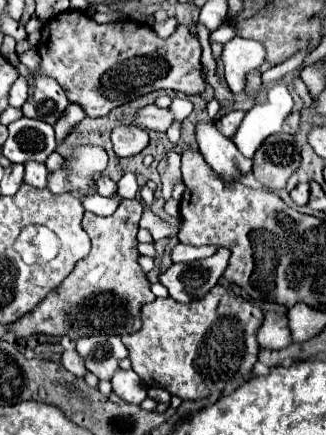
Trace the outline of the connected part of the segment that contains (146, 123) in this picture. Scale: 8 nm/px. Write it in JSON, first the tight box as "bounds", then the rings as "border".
{"bounds":[134,105,172,133],"border":[[[146,105],[142,109],[138,109],[136,113],[136,119],[134,119],[134,125],[142,127],[142,129],[148,129],[148,131],[160,131],[160,133],[166,133],[168,127],[172,125],[172,113],[170,109],[160,109],[156,105]]]}

